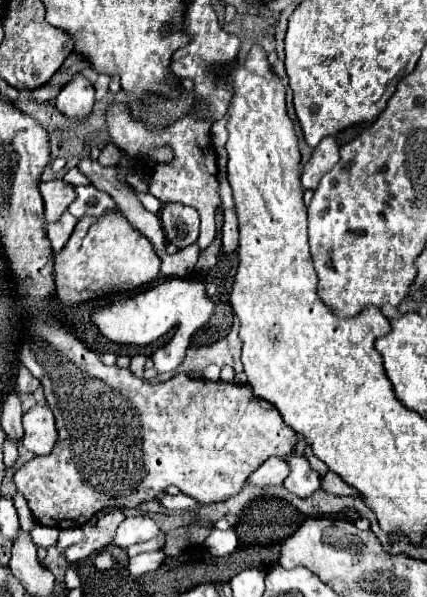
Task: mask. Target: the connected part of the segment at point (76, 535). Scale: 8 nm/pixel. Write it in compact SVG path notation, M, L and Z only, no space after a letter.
M68 528L68 530L62 530L60 536L58 536L58 542L56 542L56 548L60 550L60 554L66 554L66 550L68 550L70 546L78 544L82 538L84 538L82 528Z

